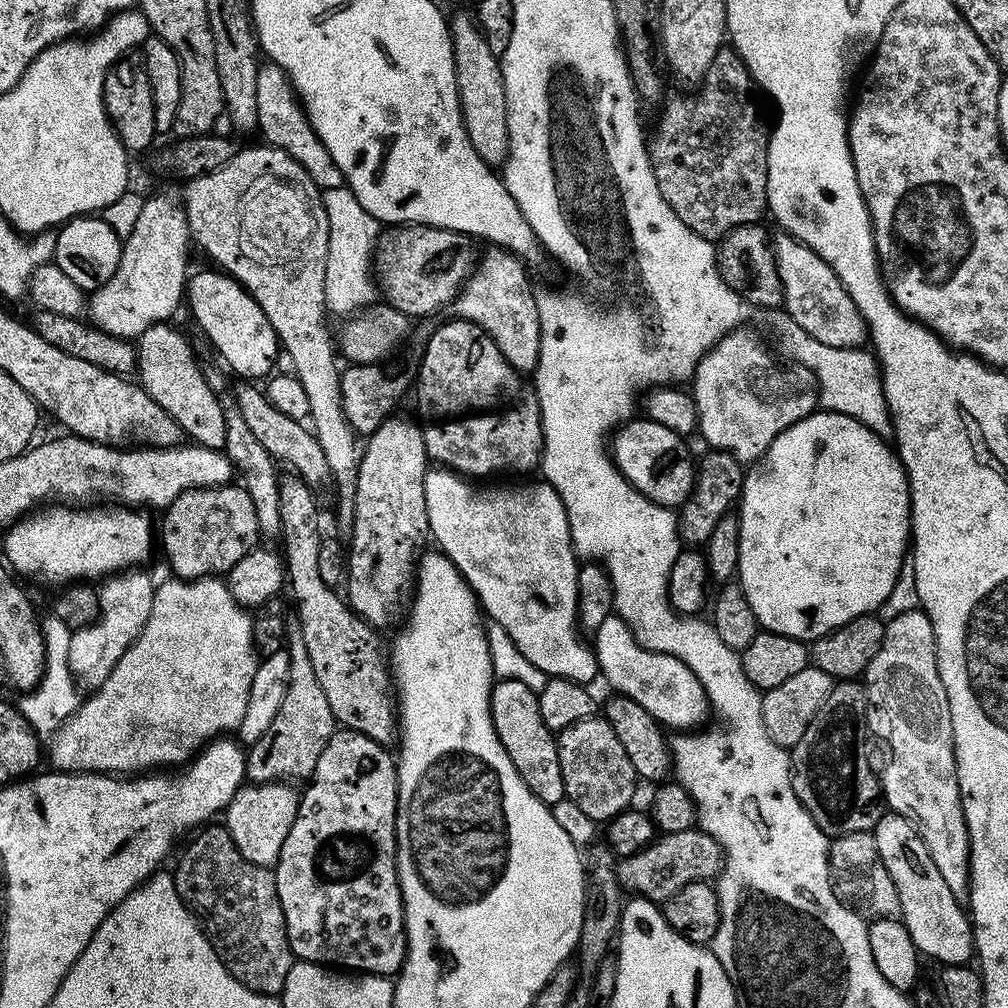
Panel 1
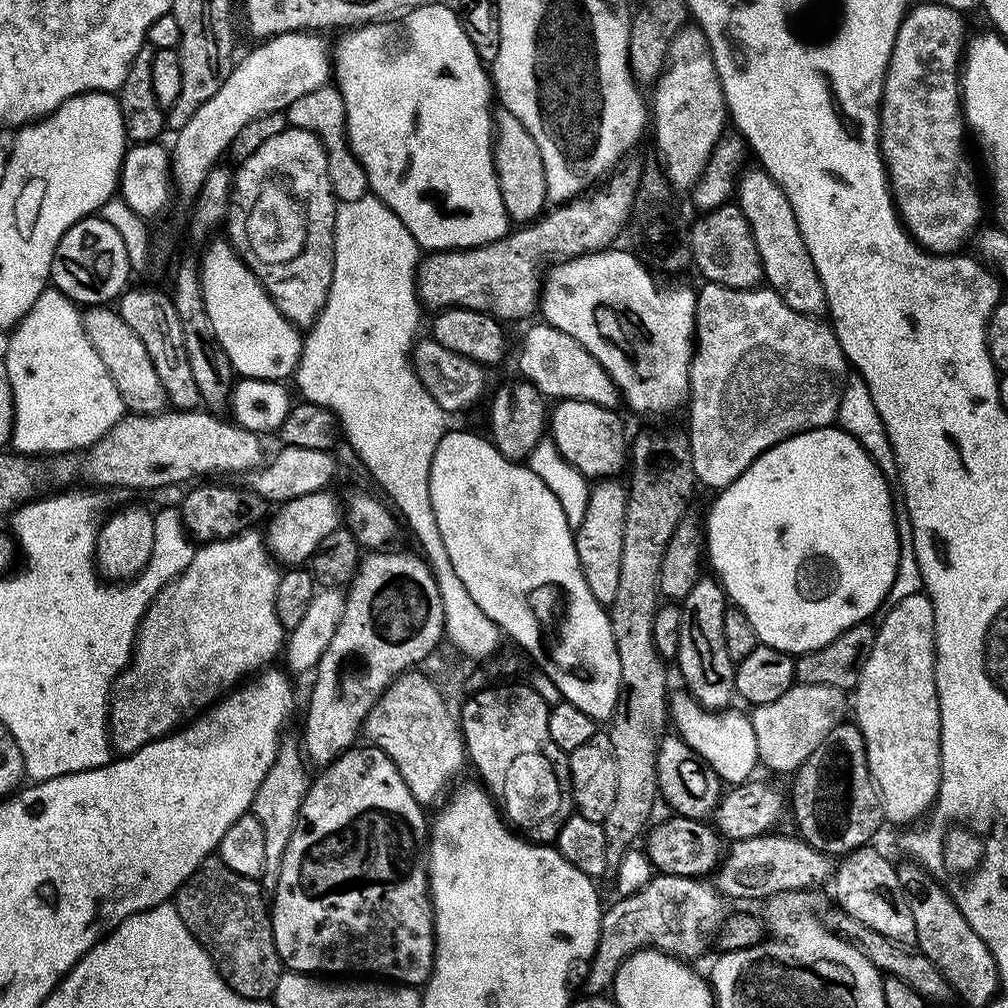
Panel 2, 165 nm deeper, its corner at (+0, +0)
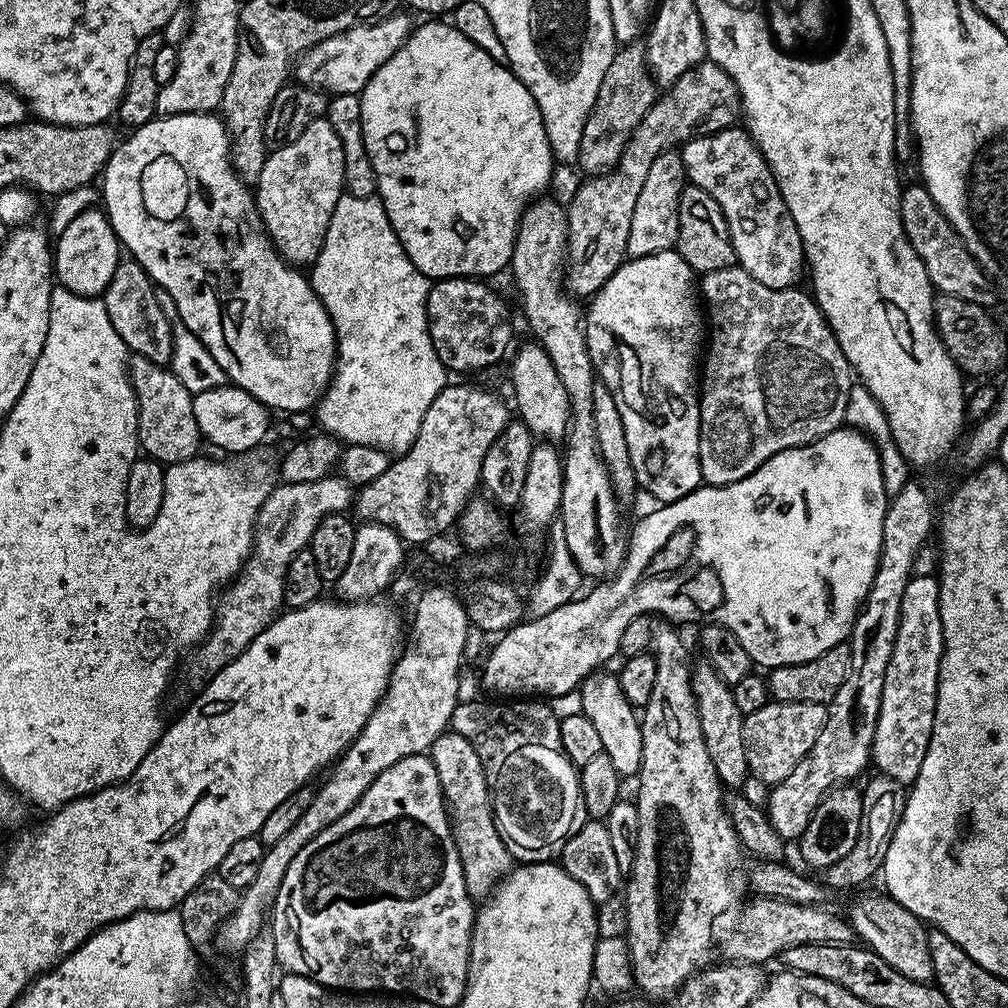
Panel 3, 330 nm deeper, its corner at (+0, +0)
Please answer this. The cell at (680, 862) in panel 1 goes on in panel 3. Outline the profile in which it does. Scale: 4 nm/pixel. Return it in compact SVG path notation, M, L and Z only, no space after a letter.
M873 775L873 780L868 785L863 785L862 795L866 805L862 826L858 834L858 842L854 842L850 854L846 858L834 862L834 866L823 869L822 880L829 889L856 888L864 884L872 875L879 873L884 866L886 850L890 850L892 835L900 816L904 813L904 802L906 799L905 785L899 784L890 776Z

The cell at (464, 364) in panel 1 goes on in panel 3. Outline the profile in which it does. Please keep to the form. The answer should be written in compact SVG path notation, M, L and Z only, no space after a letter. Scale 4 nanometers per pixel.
M451 276L449 280L437 280L428 289L426 314L430 338L434 342L434 350L449 373L476 372L479 368L488 368L500 359L509 355L512 344L512 316L508 313L508 304L492 288L487 288L480 278L467 276Z

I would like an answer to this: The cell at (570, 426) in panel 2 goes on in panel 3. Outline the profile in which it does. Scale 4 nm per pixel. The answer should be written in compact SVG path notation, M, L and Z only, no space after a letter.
M529 342L529 344L522 345L520 349L518 348L510 356L510 361L512 360L512 392L516 395L516 408L520 411L517 412L518 419L532 431L532 435L537 441L563 441L567 437L568 423L572 417L566 386L562 386L562 378L558 378L554 366L541 344Z

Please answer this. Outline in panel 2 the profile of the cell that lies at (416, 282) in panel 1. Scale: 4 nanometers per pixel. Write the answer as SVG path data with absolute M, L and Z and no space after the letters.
M628 163L619 165L613 184L608 184L605 188L597 187L591 194L581 195L575 200L553 207L553 212L545 211L531 226L517 227L500 240L477 248L451 248L449 252L428 252L416 269L416 295L420 297L421 305L425 309L432 308L431 310L469 308L475 312L484 312L487 316L494 316L501 322L524 320L532 311L535 313L542 295L542 273L546 268L544 260L573 260L576 256L602 252L615 245L612 243L615 242L616 235L633 215L636 188L640 184L641 165Z

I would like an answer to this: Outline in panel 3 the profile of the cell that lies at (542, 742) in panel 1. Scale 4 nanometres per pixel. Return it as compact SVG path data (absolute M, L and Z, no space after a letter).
M496 698L488 699L492 700L465 699L463 702L457 704L452 715L451 731L462 734L462 738L466 738L466 742L470 742L470 746L474 746L474 750L478 750L478 762L482 762L482 770L486 774L488 795L492 798L492 813L496 819L500 837L504 839L504 843L508 845L509 849L517 850L516 848L521 848L524 852L544 852L547 848L552 847L555 849L557 845L567 840L573 831L574 825L577 823L576 808L578 812L582 804L580 799L580 777L578 775L577 765L572 764L566 753L560 749L562 746L562 738L560 737L561 719L551 712L547 703L541 702L536 698L516 698L511 702L501 702Z

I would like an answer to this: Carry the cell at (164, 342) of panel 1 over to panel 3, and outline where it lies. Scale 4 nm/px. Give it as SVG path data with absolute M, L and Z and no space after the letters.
M124 258L114 270L113 280L103 292L102 299L106 314L110 314L110 322L114 322L114 330L118 330L118 338L122 338L129 353L150 358L150 362L155 364L168 366L171 365L174 350L172 328L158 306L156 288L140 264L131 258Z

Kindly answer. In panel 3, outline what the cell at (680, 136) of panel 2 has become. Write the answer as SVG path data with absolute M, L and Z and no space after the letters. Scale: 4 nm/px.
M665 150L650 166L642 194L638 194L638 203L634 206L634 218L630 221L630 238L628 239L628 256L643 258L659 252L670 252L676 247L680 233L678 226L678 202L684 189L686 177L681 153Z

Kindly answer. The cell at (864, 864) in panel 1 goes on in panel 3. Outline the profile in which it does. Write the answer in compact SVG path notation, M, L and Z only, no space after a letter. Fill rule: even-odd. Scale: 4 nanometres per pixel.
M883 891L872 892L869 896L860 896L852 908L850 923L853 933L860 936L865 945L871 948L882 962L890 962L898 974L906 974L906 978L914 978L923 984L933 979L932 963L930 962L929 929L906 906L902 906L895 898ZM881 892L881 893L880 893Z

